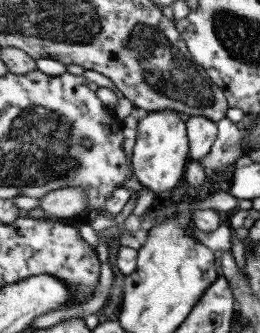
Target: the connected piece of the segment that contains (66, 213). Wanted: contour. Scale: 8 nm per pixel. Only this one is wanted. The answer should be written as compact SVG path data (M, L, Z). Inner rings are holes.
M65 187L48 191L40 198L39 206L48 214L48 219L70 220L86 209L86 190L78 187Z

